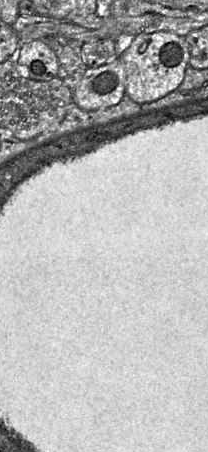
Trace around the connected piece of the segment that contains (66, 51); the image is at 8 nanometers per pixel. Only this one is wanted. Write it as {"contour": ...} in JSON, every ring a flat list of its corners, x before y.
{"contour":[[79,41,67,42,60,52,56,52,59,60,58,76,70,88,74,89,88,69]]}

